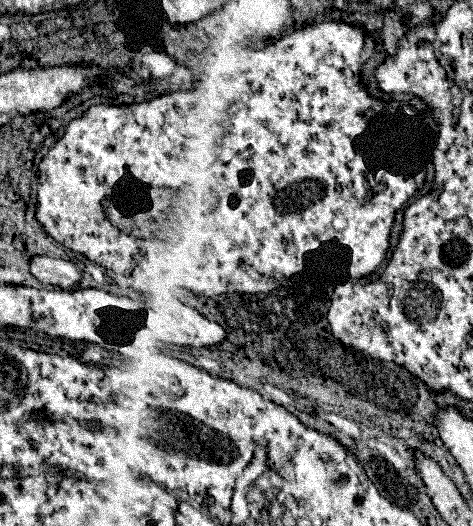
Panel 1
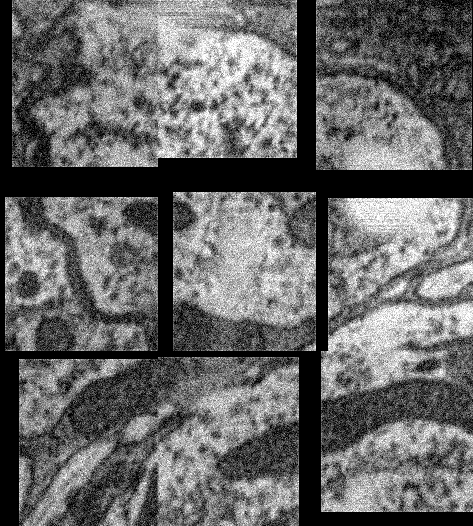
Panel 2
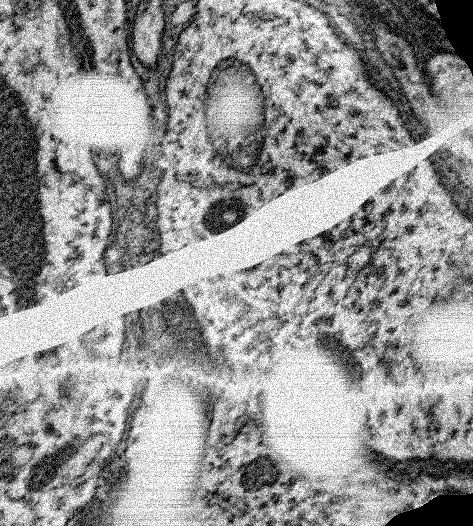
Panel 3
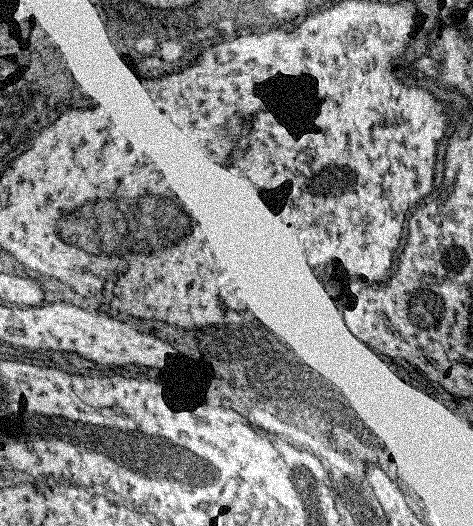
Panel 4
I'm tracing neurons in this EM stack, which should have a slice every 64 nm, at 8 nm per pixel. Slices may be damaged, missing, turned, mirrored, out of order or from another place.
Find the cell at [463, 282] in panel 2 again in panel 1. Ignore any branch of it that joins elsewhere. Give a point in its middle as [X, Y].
[62, 274]

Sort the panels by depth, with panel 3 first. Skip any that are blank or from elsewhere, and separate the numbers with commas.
3, 2, 4, 1

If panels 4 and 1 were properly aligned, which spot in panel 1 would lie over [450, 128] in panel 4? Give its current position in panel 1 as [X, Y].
[442, 129]

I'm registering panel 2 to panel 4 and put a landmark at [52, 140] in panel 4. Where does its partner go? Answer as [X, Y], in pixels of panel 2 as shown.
[388, 109]

